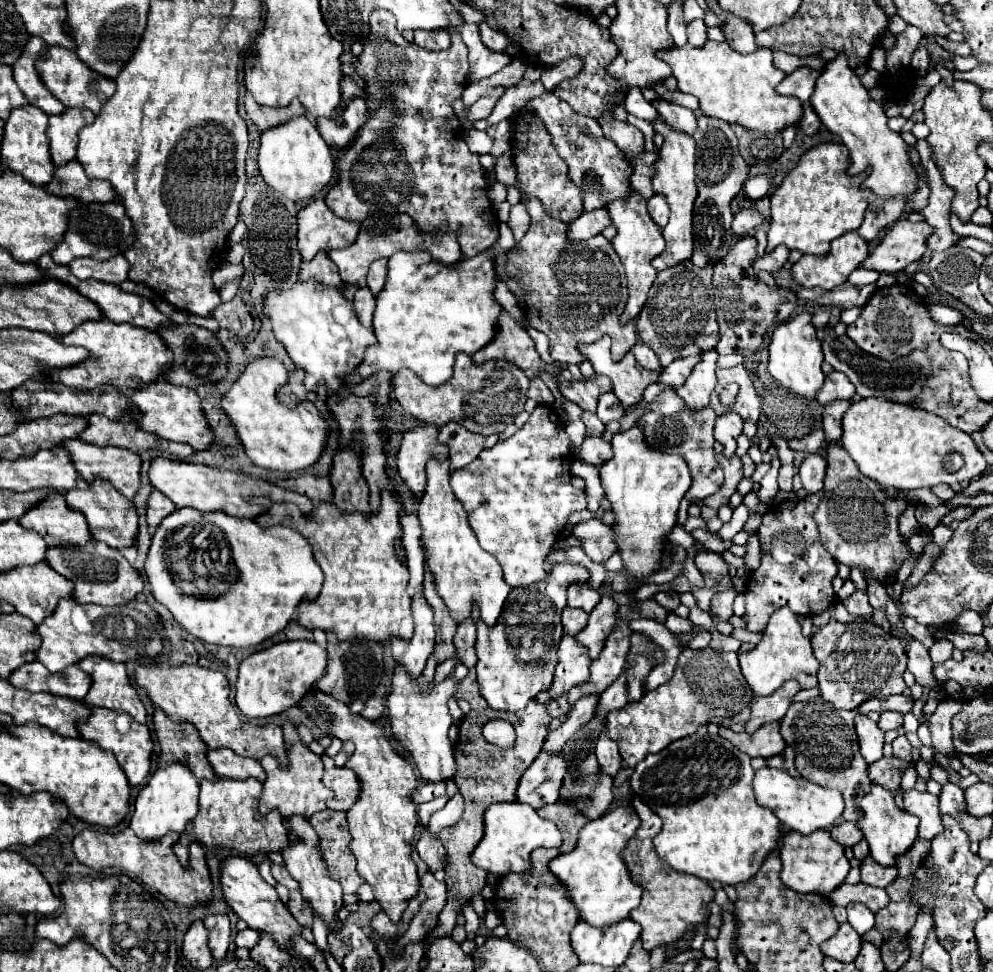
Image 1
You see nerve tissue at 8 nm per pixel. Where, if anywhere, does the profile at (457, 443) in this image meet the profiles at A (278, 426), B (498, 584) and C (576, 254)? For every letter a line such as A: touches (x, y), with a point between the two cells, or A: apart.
A: apart
B: touches (449, 465)
C: apart

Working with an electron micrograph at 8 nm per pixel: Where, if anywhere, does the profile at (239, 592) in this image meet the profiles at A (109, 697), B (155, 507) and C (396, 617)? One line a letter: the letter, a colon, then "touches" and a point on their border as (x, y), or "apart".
A: apart
B: touches (163, 519)
C: touches (316, 563)

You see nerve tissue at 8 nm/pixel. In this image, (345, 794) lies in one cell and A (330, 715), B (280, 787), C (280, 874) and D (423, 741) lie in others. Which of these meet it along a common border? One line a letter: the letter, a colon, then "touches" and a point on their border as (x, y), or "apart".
A: touches (359, 785)
B: touches (324, 782)
C: apart
D: apart

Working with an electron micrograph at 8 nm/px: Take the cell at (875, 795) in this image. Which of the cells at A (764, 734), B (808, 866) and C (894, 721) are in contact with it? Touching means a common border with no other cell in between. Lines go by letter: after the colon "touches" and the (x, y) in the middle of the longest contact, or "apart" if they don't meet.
A: apart
B: apart
C: apart

